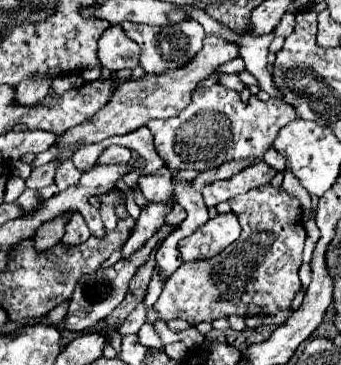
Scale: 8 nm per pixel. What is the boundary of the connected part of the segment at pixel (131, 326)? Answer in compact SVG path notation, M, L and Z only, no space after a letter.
M144 299L136 305L136 309L130 313L130 317L126 319L124 327L120 327L120 335L126 335L126 333L138 333L140 327L146 323L148 319L148 309L144 305Z

